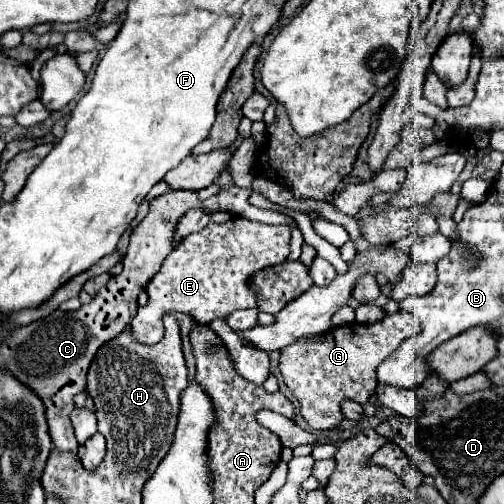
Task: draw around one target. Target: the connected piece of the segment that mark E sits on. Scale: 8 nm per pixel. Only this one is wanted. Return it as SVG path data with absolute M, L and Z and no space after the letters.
M234 216L224 224L208 224L204 230L190 234L164 260L160 272L148 282L148 304L138 308L130 330L138 342L156 344L162 338L160 318L166 312L182 312L198 324L210 324L214 318L226 318L240 308L256 308L256 294L248 286L254 272L276 266L288 258L288 226L270 226Z

